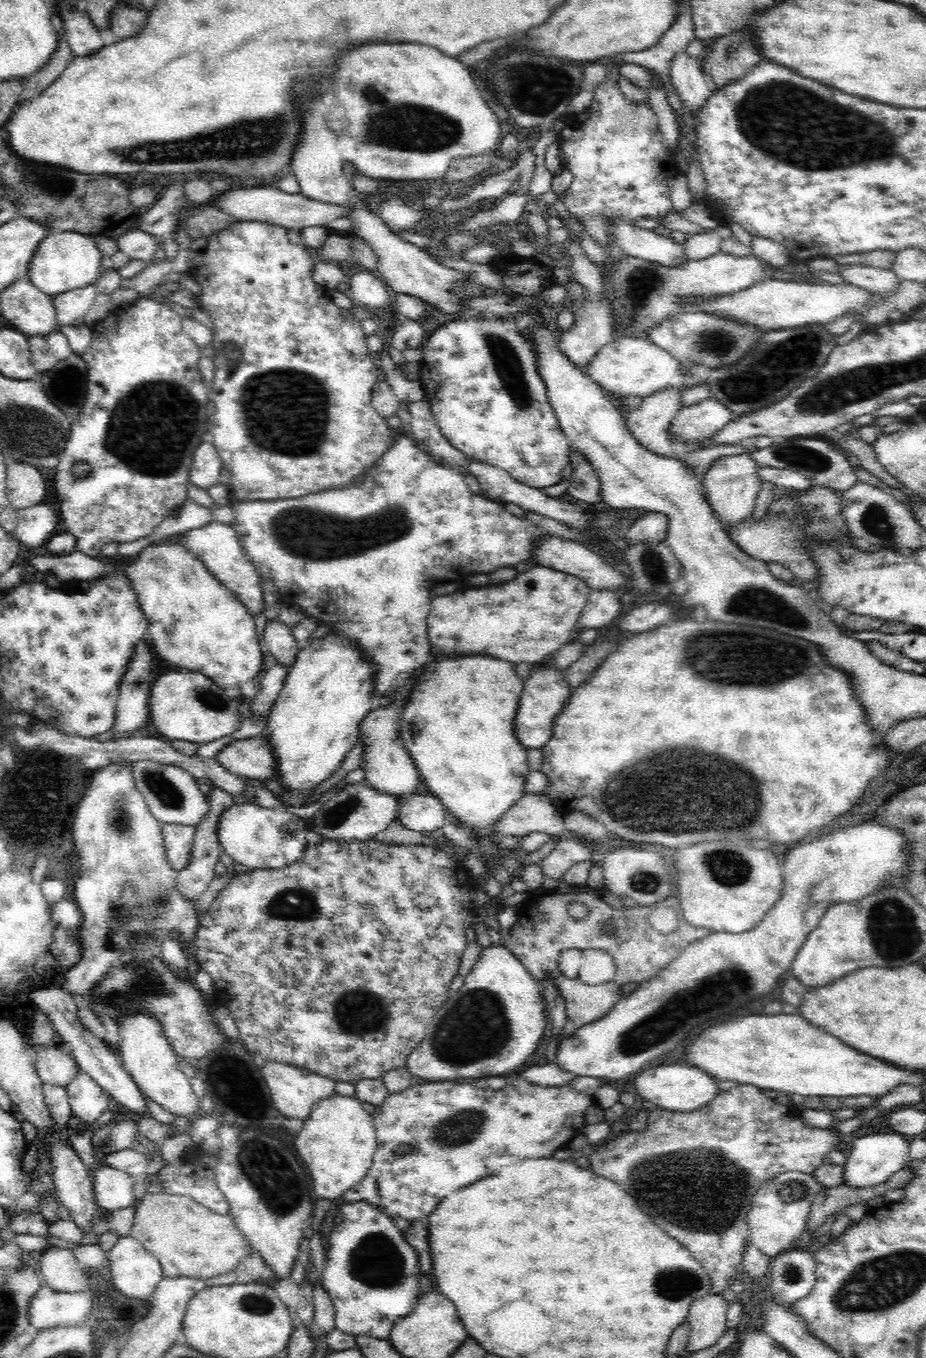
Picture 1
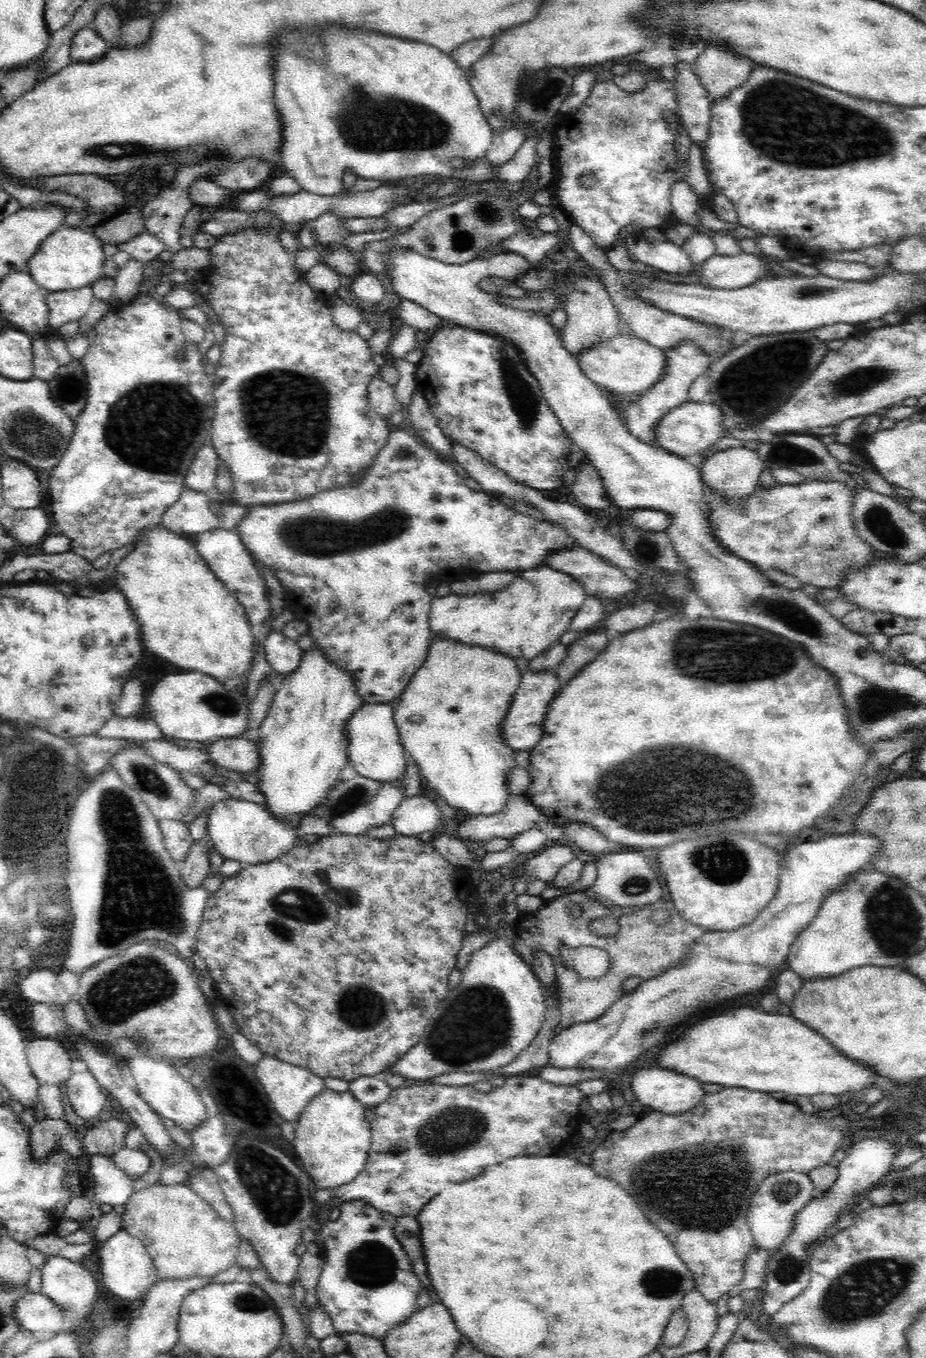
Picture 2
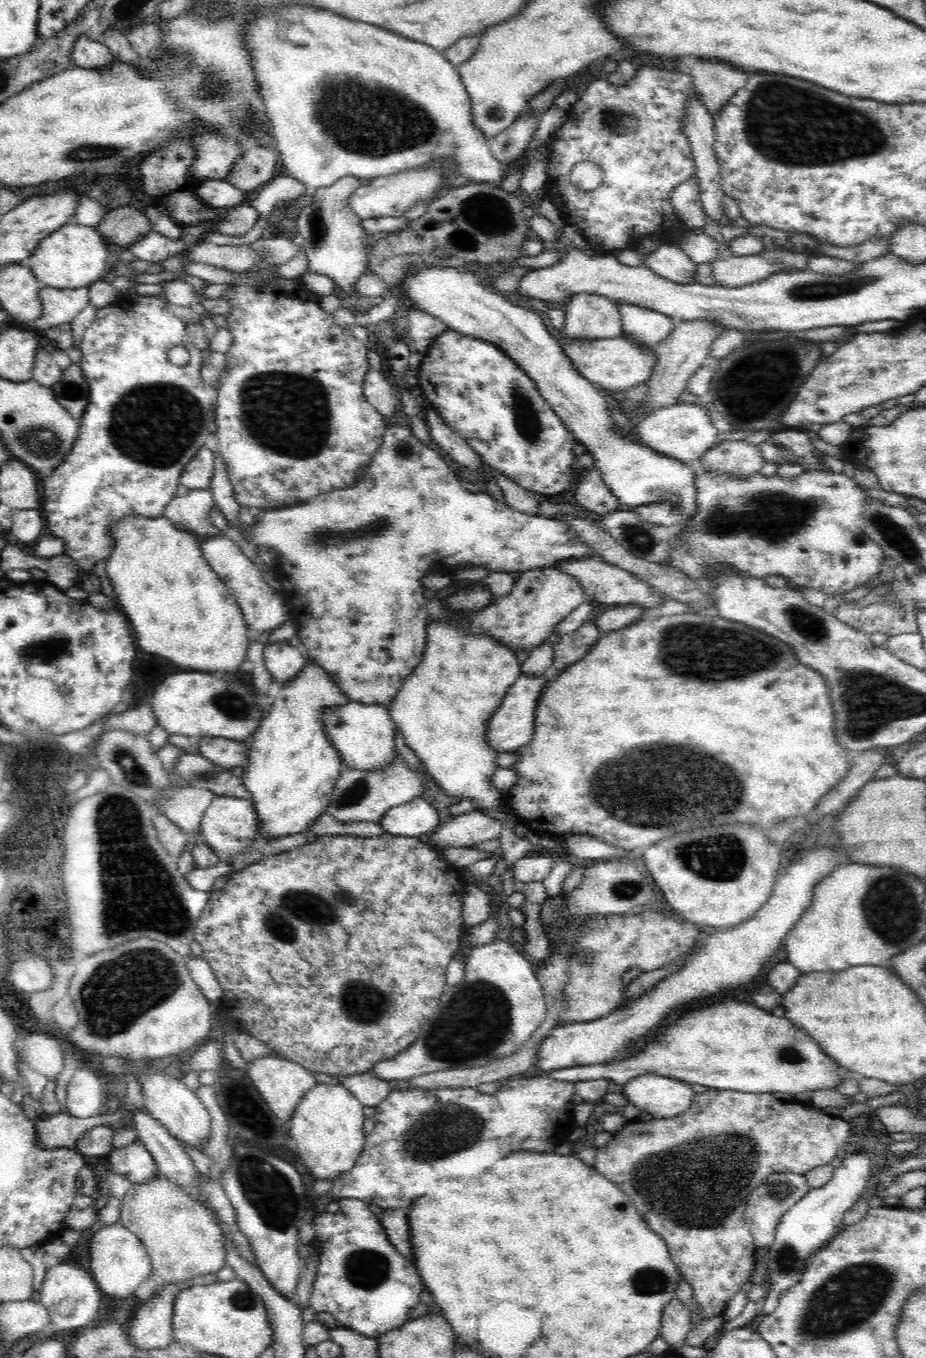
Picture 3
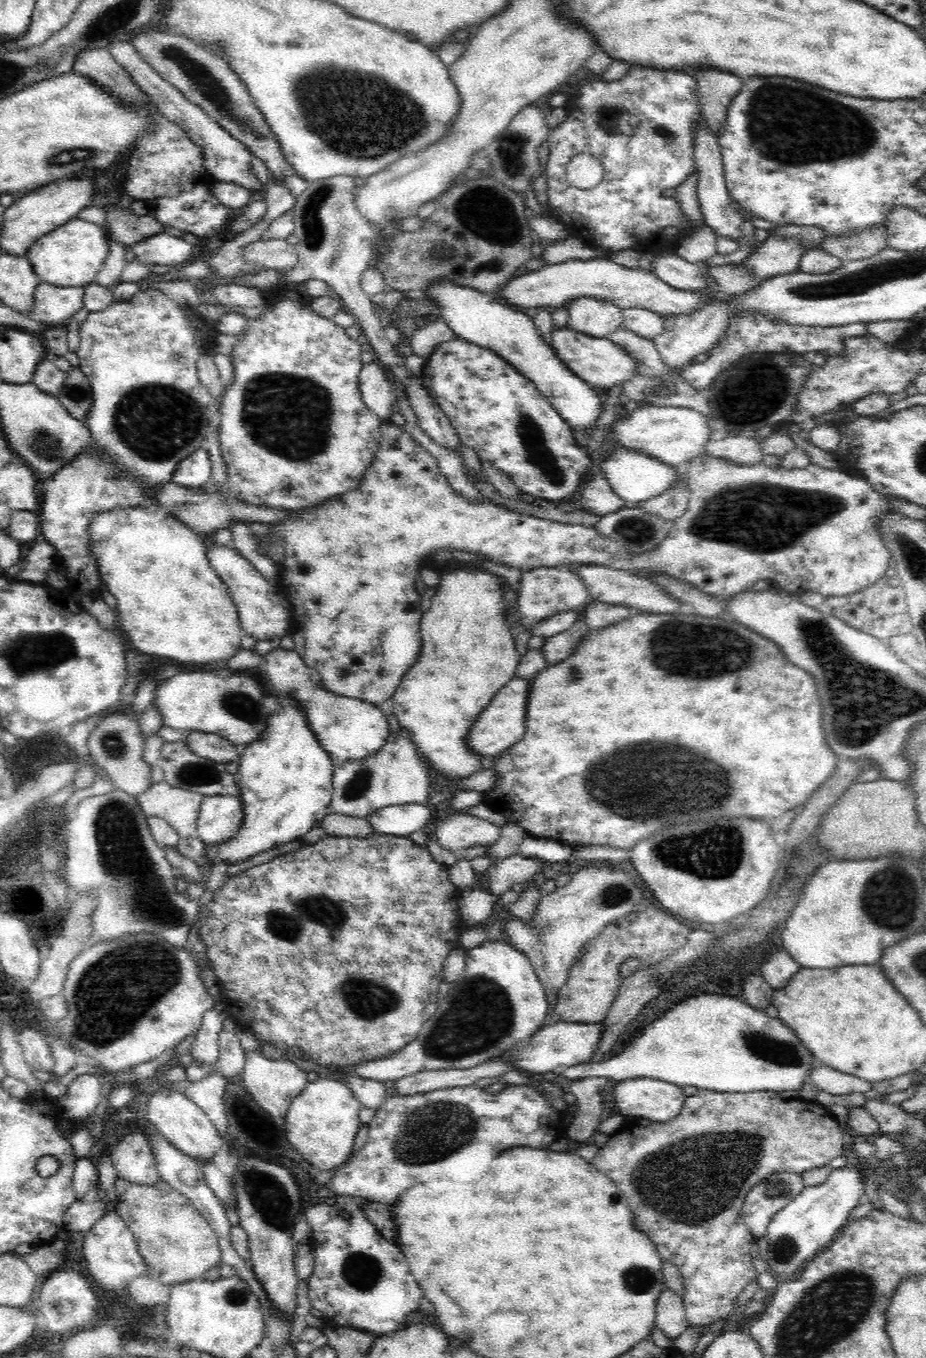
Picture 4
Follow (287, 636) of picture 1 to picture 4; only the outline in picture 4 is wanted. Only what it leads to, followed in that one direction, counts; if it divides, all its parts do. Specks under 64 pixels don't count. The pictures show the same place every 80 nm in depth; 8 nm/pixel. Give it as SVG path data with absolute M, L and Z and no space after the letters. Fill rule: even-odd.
M276 647L264 655L264 658L266 658L266 665L262 667L264 680L267 681L270 691L277 695L292 695L294 699L300 701L308 717L308 725L318 737L318 743L330 753L330 758L336 765L374 756L386 744L390 729L386 715L379 705L322 690L322 685L310 679L308 665L296 653L296 649L285 650ZM334 708L336 708L336 726L334 726Z

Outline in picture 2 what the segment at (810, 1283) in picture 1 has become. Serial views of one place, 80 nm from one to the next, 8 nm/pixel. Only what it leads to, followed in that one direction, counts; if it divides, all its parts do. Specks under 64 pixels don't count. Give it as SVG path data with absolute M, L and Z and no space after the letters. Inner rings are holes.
M878 1138L856 1140L839 1161L838 1178L826 1191L817 1192L796 1216L792 1234L774 1250L768 1260L765 1277L766 1298L764 1298L764 1314L774 1317L785 1305L797 1298L810 1285L810 1253L806 1248L817 1241L828 1228L836 1227L840 1211L848 1204L855 1203L866 1188L878 1183L892 1169L896 1160L896 1146L892 1142ZM824 1195L824 1196L823 1196Z

